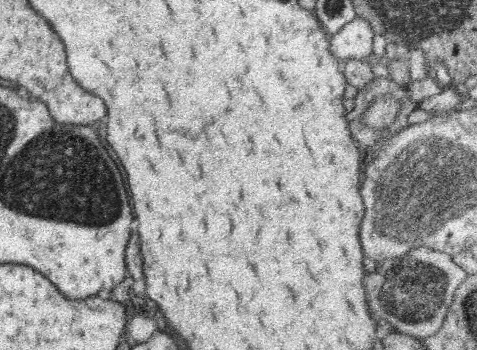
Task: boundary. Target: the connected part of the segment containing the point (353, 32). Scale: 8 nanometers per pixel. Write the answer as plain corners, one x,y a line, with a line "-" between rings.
354,18
329,38
331,52
342,63
352,58
367,61
372,53
374,35
368,21

